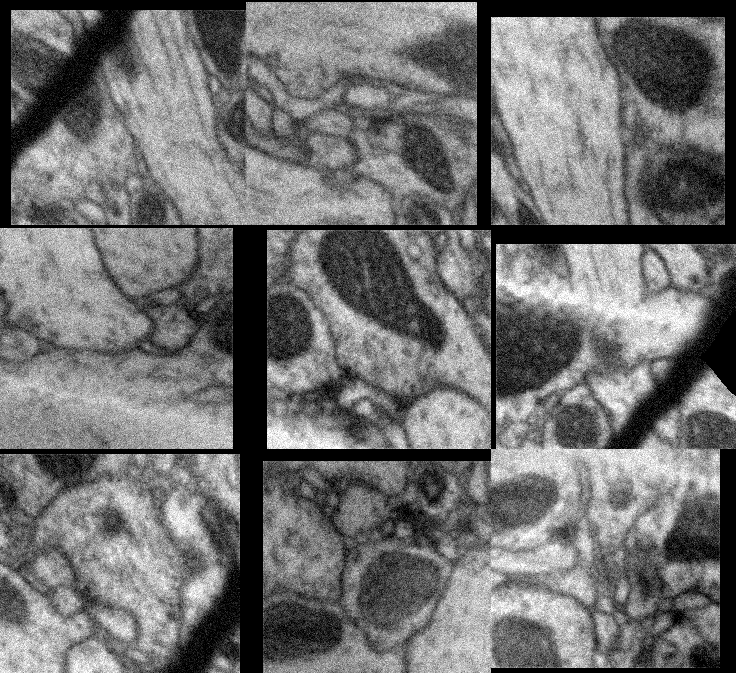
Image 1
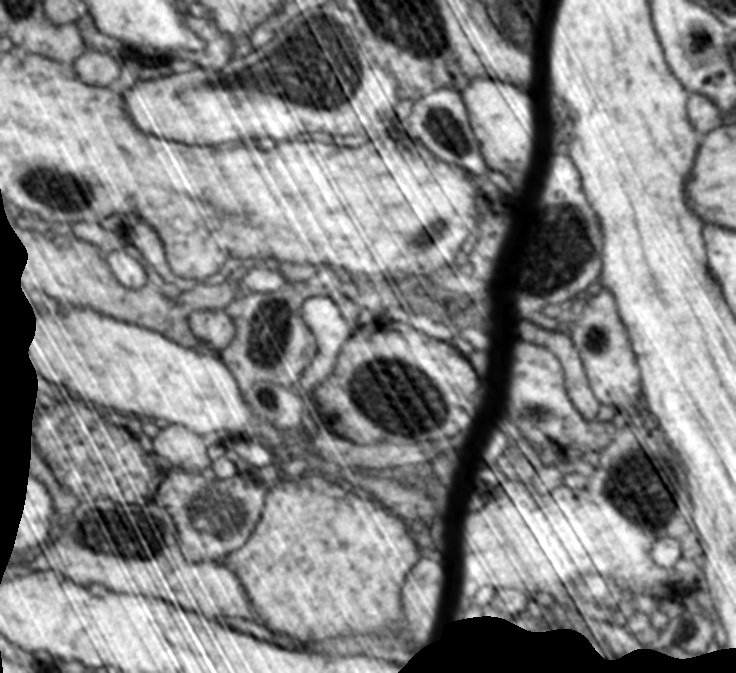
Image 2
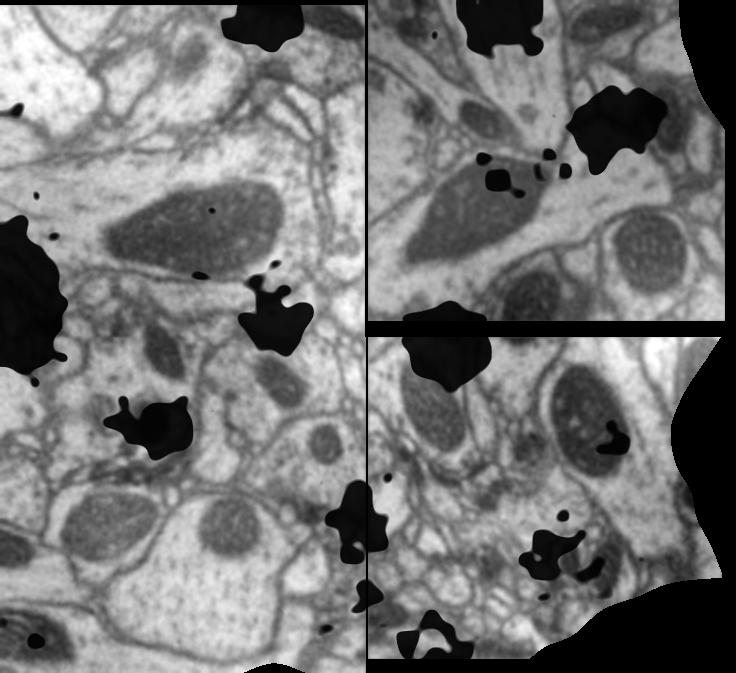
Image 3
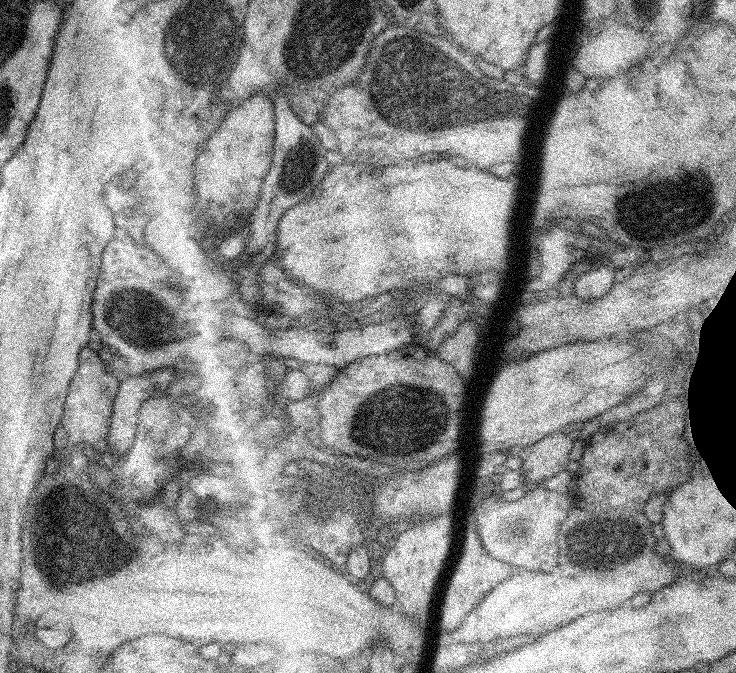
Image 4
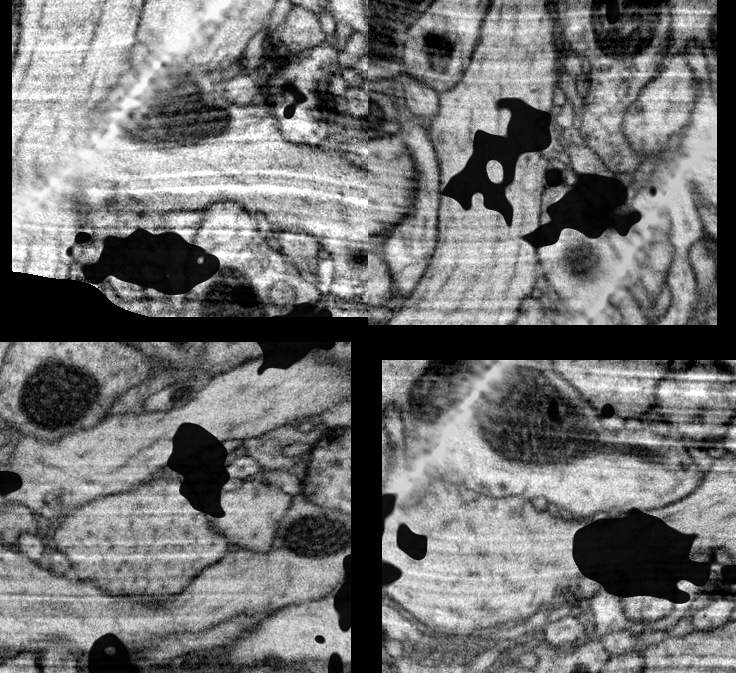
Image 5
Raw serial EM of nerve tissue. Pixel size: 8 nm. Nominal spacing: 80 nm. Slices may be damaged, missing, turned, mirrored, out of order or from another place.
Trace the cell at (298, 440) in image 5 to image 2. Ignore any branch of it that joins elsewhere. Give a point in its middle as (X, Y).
(182, 449)

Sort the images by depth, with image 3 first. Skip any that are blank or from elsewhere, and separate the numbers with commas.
3, 1, 2, 4, 5

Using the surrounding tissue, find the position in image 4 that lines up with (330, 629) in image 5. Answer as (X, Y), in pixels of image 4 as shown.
(634, 635)

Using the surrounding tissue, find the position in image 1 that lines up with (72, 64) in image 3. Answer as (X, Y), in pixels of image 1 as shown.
(134, 305)

